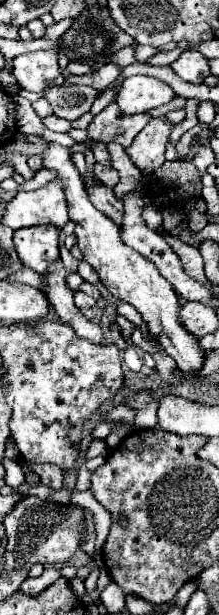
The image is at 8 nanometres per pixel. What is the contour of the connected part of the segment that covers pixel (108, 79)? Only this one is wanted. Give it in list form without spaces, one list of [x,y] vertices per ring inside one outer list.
[[[107,63],[107,65],[103,65],[99,71],[95,71],[93,75],[81,75],[81,77],[77,77],[77,75],[71,75],[69,71],[63,71],[63,75],[65,75],[67,81],[79,83],[79,85],[89,85],[89,87],[93,87],[93,89],[105,91],[107,85],[111,85],[111,83],[121,75],[122,69],[123,67],[119,67],[119,65],[115,65],[115,63]]]

